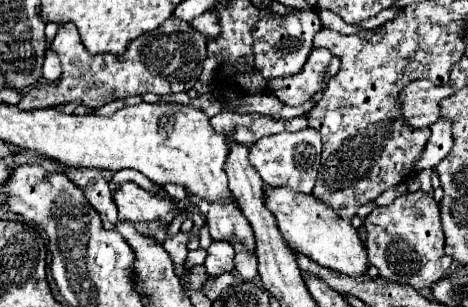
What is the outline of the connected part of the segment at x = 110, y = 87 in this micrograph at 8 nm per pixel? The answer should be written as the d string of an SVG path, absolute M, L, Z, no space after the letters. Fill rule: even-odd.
M172 16L160 28L138 36L128 44L126 52L120 56L112 54L90 54L72 22L60 24L56 38L50 46L62 64L62 76L56 82L48 82L42 86L30 88L22 100L16 104L20 110L36 110L36 108L58 108L70 102L82 102L90 108L100 108L112 100L128 98L136 94L174 94L190 90L200 72L202 62L206 60L206 36L196 32L188 22Z

